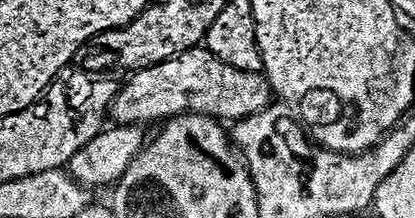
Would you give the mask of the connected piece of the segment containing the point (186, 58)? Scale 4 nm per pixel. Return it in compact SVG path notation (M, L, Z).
M207 48L187 50L181 54L175 54L172 58L161 58L158 64L144 66L141 70L127 75L128 83L121 85L110 107L111 121L121 126L133 124L145 124L144 122L156 122L167 120L177 114L209 114L211 118L224 120L232 118L239 120L257 114L264 110L273 101L272 87L268 85L268 79L263 73L254 70L239 70L214 56Z

